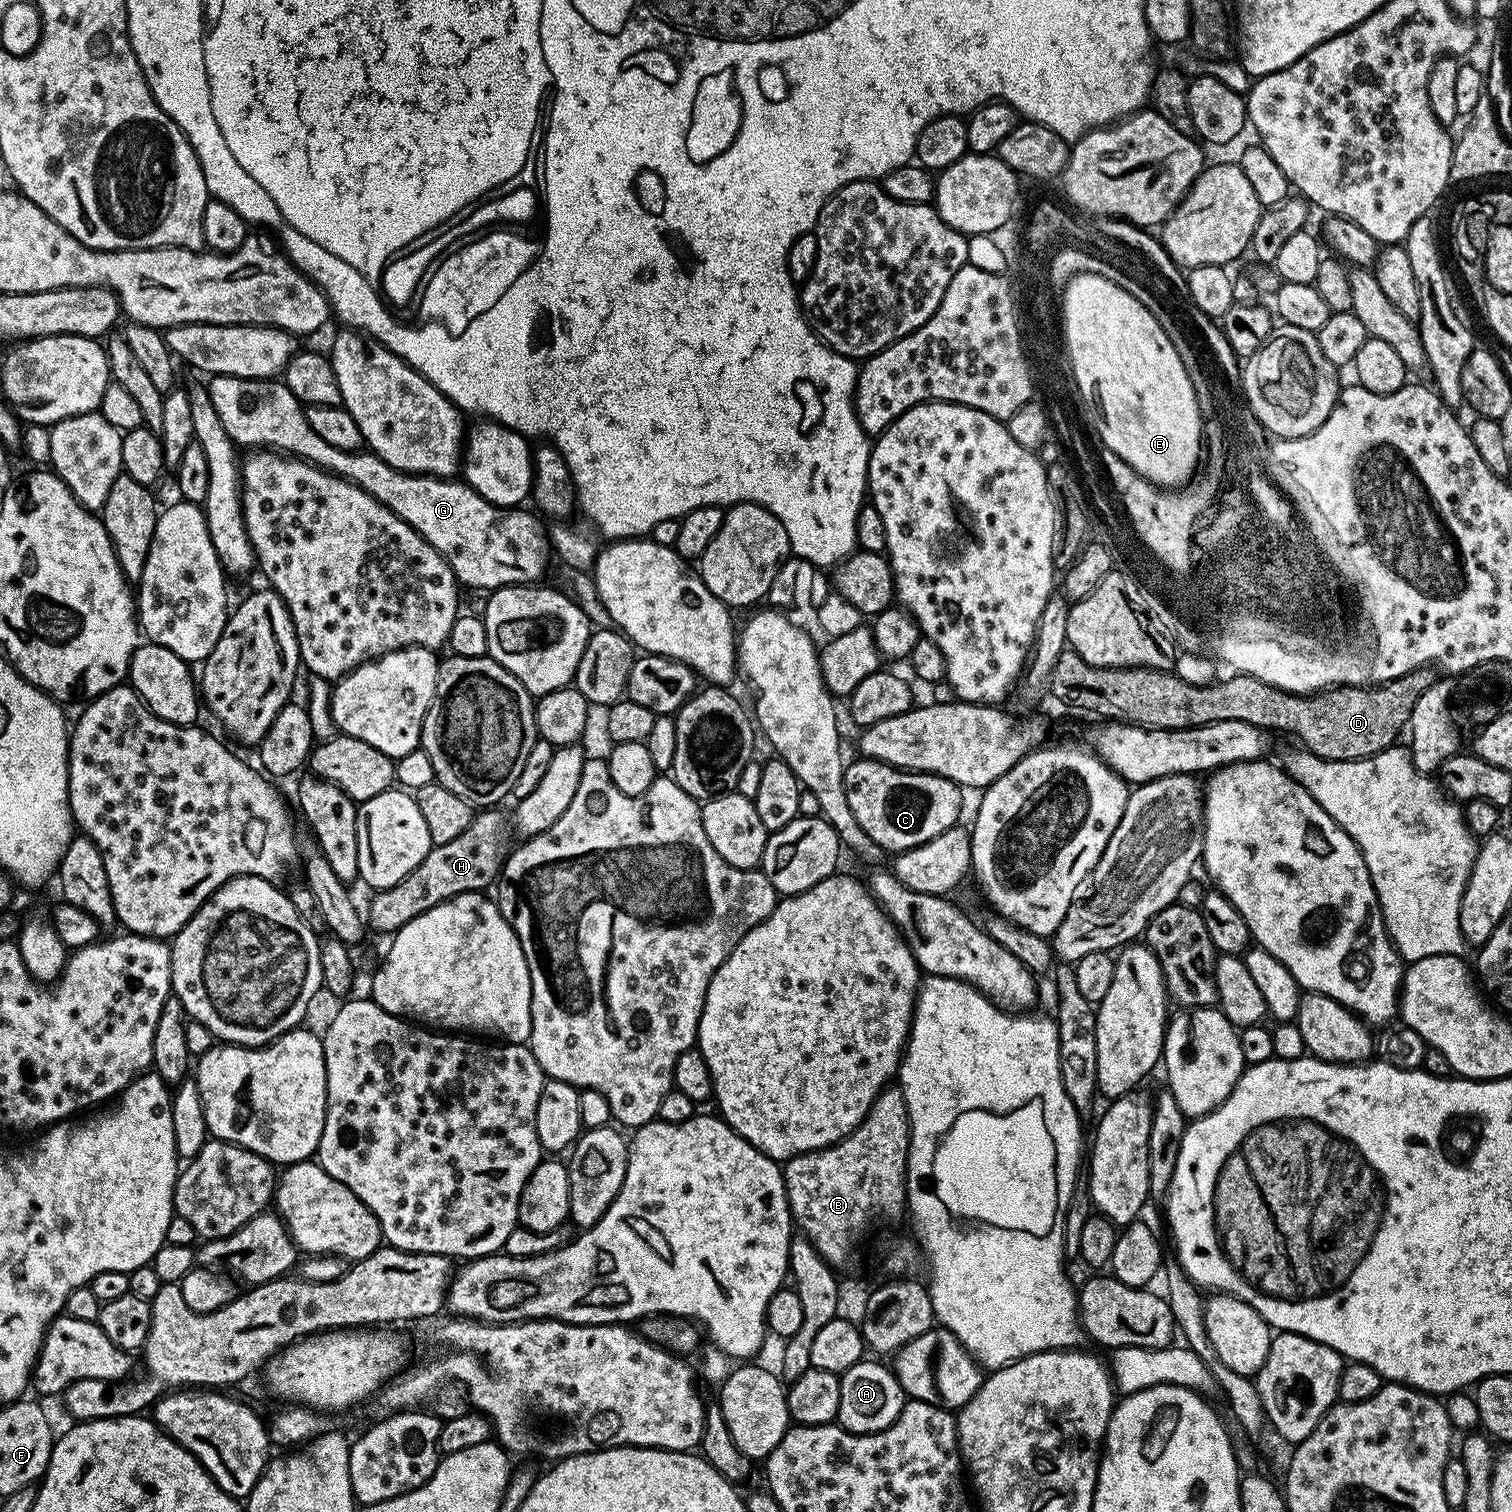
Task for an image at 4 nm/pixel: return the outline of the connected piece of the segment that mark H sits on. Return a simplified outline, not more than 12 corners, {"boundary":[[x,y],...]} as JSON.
{"boundary":[[477,811],[402,882],[373,891],[367,923],[394,934],[495,885],[509,817]]}

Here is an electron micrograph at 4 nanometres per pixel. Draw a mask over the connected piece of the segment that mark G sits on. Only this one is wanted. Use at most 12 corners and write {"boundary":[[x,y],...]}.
{"boundary":[[212,376],[226,434],[357,484],[461,585],[532,586],[550,536],[456,478],[310,430],[279,379]]}

